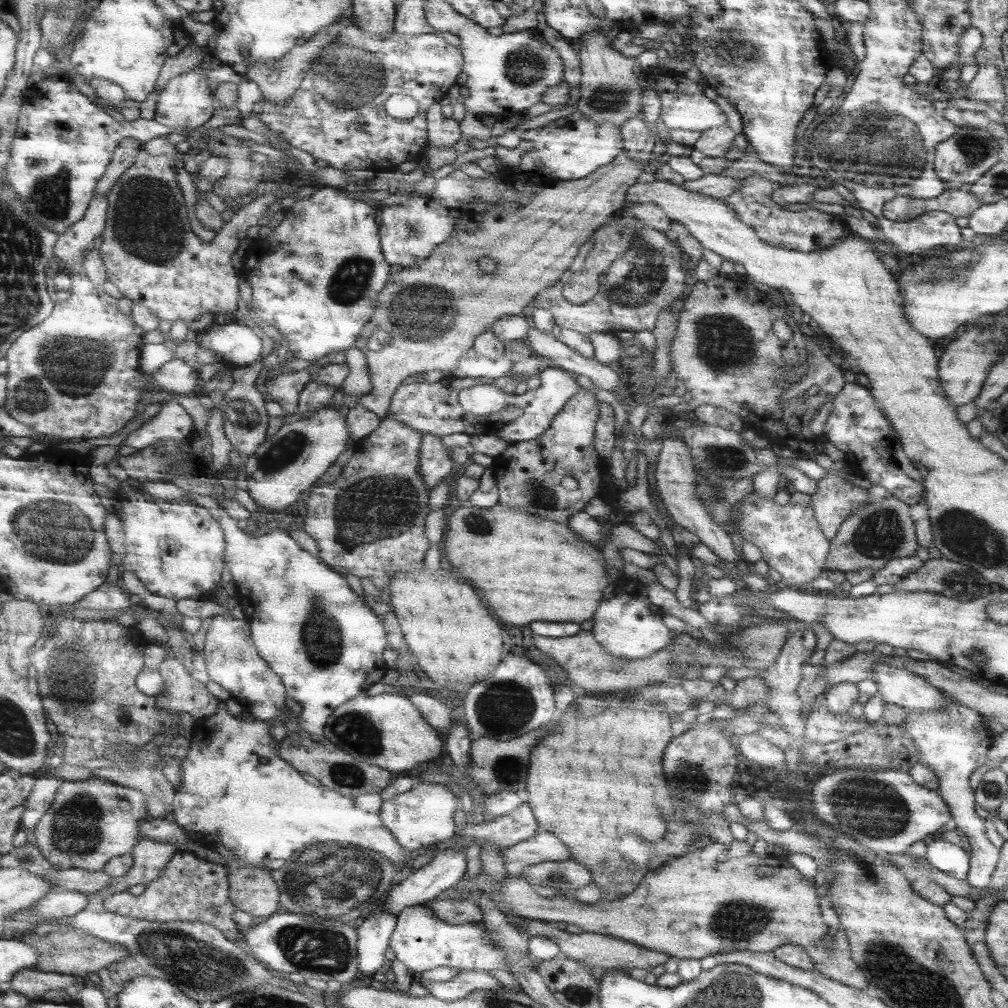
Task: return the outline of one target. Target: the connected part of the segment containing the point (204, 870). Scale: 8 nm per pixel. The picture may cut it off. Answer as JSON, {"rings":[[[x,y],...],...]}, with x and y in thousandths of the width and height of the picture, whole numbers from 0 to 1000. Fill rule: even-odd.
{"rings":[[[178,843],[166,859],[166,865],[160,873],[144,877],[144,885],[140,889],[132,889],[128,885],[118,885],[104,891],[104,903],[112,907],[130,909],[136,913],[148,915],[199,915],[213,919],[219,923],[229,935],[239,933],[239,925],[233,915],[233,897],[229,895],[229,861],[227,857],[211,857],[199,853],[191,843]],[[237,931],[237,933],[233,933]]]}

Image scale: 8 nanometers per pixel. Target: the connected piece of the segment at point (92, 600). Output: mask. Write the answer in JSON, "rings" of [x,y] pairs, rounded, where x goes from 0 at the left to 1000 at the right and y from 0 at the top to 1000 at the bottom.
{"rings":[[[102,579],[98,585],[84,591],[80,597],[68,599],[64,603],[90,603],[90,605],[118,605],[136,599],[134,591],[126,591],[120,583]]]}

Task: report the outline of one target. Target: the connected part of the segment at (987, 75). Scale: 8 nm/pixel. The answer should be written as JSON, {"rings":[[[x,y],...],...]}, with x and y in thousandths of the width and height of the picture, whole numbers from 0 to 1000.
{"rings":[[[973,63],[969,69],[969,75],[957,83],[957,97],[969,99],[969,101],[995,101],[995,87],[993,87],[993,75],[991,71],[981,63]]]}

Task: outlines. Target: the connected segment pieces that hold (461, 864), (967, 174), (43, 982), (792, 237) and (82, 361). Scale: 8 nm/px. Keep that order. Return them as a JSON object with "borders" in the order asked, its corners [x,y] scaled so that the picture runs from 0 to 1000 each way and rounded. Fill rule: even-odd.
{"borders":[[[[443,843],[439,847],[434,847],[434,851],[430,855],[424,855],[422,859],[418,859],[418,861],[406,865],[404,869],[400,869],[388,881],[388,885],[382,891],[382,897],[376,903],[382,905],[382,907],[390,907],[390,909],[396,911],[396,907],[400,903],[404,903],[404,901],[424,899],[426,895],[438,891],[438,887],[441,887],[443,883],[451,881],[459,871],[463,871],[463,865],[465,865],[465,853],[463,853],[461,843],[459,845],[455,845],[455,843]]],[[[947,125],[947,133],[928,145],[928,173],[936,179],[941,187],[953,187],[955,183],[965,185],[985,163],[995,159],[993,155],[995,139],[987,137],[983,129],[975,127],[961,127],[961,125]]],[[[21,962],[7,980],[13,980],[15,984],[27,988],[29,992],[43,990],[47,984],[64,982],[68,978],[76,978],[78,968],[70,966],[57,966],[57,964],[39,964],[39,962]]],[[[747,173],[747,175],[733,179],[733,187],[729,190],[725,190],[721,196],[717,196],[715,200],[729,210],[731,218],[745,224],[757,240],[761,240],[769,246],[789,248],[789,250],[818,248],[820,244],[824,244],[826,240],[830,240],[832,236],[836,236],[840,232],[838,220],[834,220],[830,214],[816,212],[807,206],[799,206],[797,210],[779,210],[773,204],[769,204],[767,200],[763,200],[765,192],[767,192],[767,181]]],[[[106,196],[92,198],[88,210],[82,218],[68,224],[66,230],[61,232],[57,240],[57,256],[68,266],[70,274],[70,296],[57,298],[53,313],[49,313],[37,325],[25,329],[9,347],[7,359],[9,369],[9,395],[5,407],[13,411],[21,421],[33,425],[33,429],[41,435],[55,435],[55,437],[90,437],[90,438],[104,438],[110,437],[116,427],[124,425],[124,421],[134,419],[136,403],[144,399],[144,369],[140,365],[140,351],[144,345],[144,331],[140,323],[136,323],[130,313],[122,312],[116,302],[106,302],[98,290],[100,286],[92,282],[88,272],[84,270],[84,256],[86,250],[94,246],[94,238],[102,234],[106,228],[106,212],[108,200]]]]}

